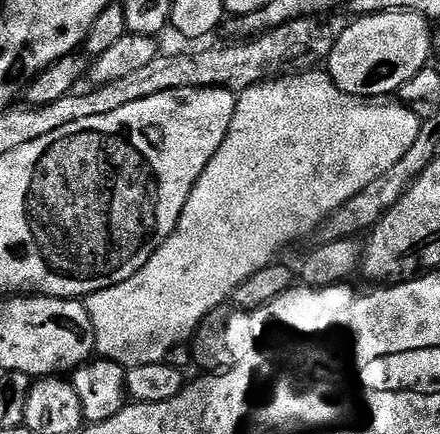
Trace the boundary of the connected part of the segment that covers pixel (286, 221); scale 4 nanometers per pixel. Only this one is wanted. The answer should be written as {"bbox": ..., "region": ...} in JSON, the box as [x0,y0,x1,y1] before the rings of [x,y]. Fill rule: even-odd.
{"bbox":[84,70,422,368],"region":[[[306,70],[301,74],[286,74],[281,78],[270,78],[260,84],[253,84],[246,91],[237,93],[234,101],[234,121],[230,123],[228,134],[216,150],[216,154],[208,162],[208,166],[200,174],[196,186],[192,186],[192,194],[188,194],[188,202],[184,202],[184,210],[178,219],[178,225],[174,231],[161,241],[162,244],[150,257],[145,257],[146,265],[139,272],[131,271],[126,279],[119,280],[116,284],[110,284],[104,290],[93,292],[85,297],[84,303],[90,321],[94,327],[94,346],[97,355],[104,360],[114,360],[123,368],[135,368],[141,364],[152,362],[163,362],[166,356],[177,344],[182,344],[190,335],[199,331],[200,325],[211,312],[219,311],[222,304],[231,299],[236,286],[247,280],[256,270],[264,270],[264,266],[275,263],[278,251],[285,246],[289,240],[297,238],[300,232],[308,228],[321,225],[323,220],[328,220],[335,210],[344,206],[348,198],[356,198],[364,186],[368,186],[380,178],[380,174],[392,170],[408,150],[412,150],[412,142],[416,142],[418,131],[422,129],[422,121],[411,108],[406,108],[401,102],[394,98],[363,98],[360,96],[349,96],[340,91],[332,82],[329,71],[314,72]]]}

